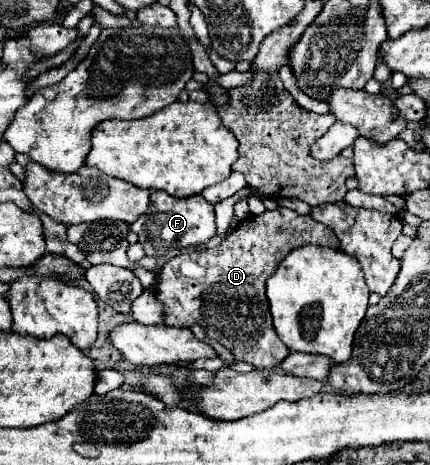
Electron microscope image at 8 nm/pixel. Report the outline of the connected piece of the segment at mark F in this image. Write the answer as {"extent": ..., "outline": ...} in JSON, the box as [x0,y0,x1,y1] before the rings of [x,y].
{"extent":[131,190,217,256],"outline":[[[157,190],[151,194],[149,210],[131,224],[131,230],[139,236],[139,244],[143,246],[147,256],[165,256],[169,250],[207,242],[217,232],[213,206],[201,194],[181,200],[181,198],[169,196],[163,190]]]}

